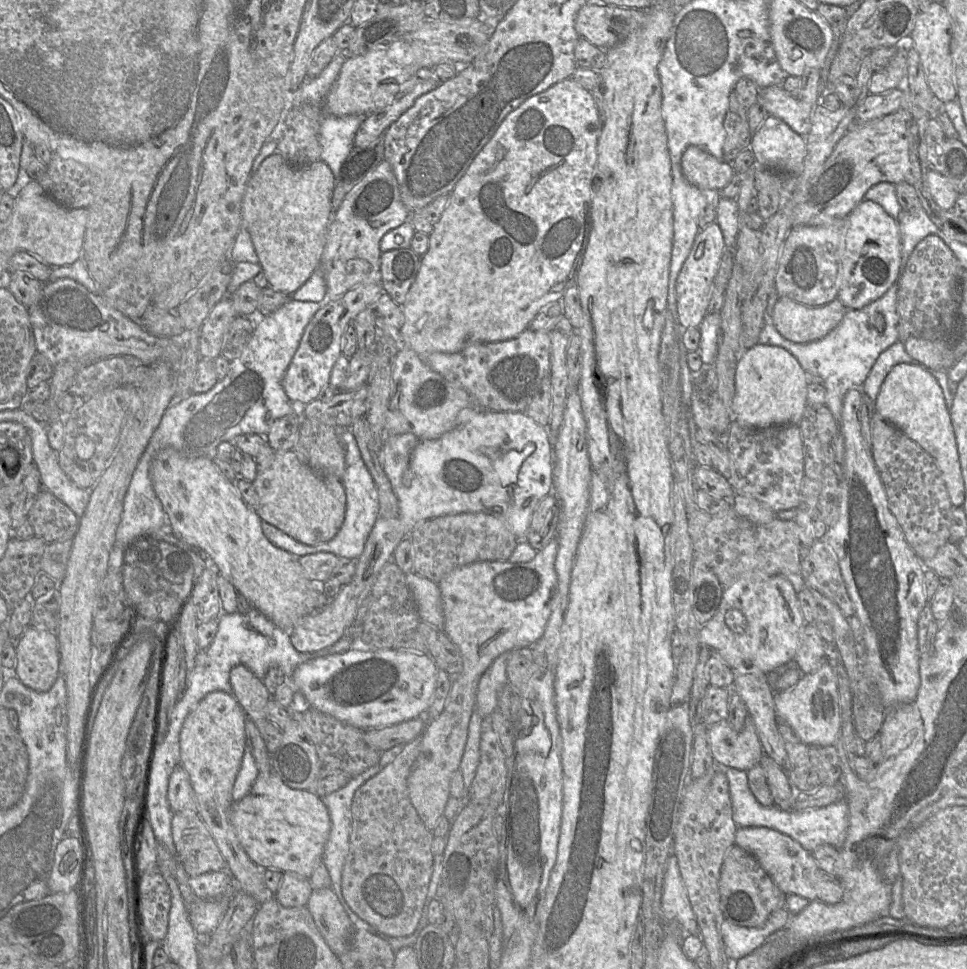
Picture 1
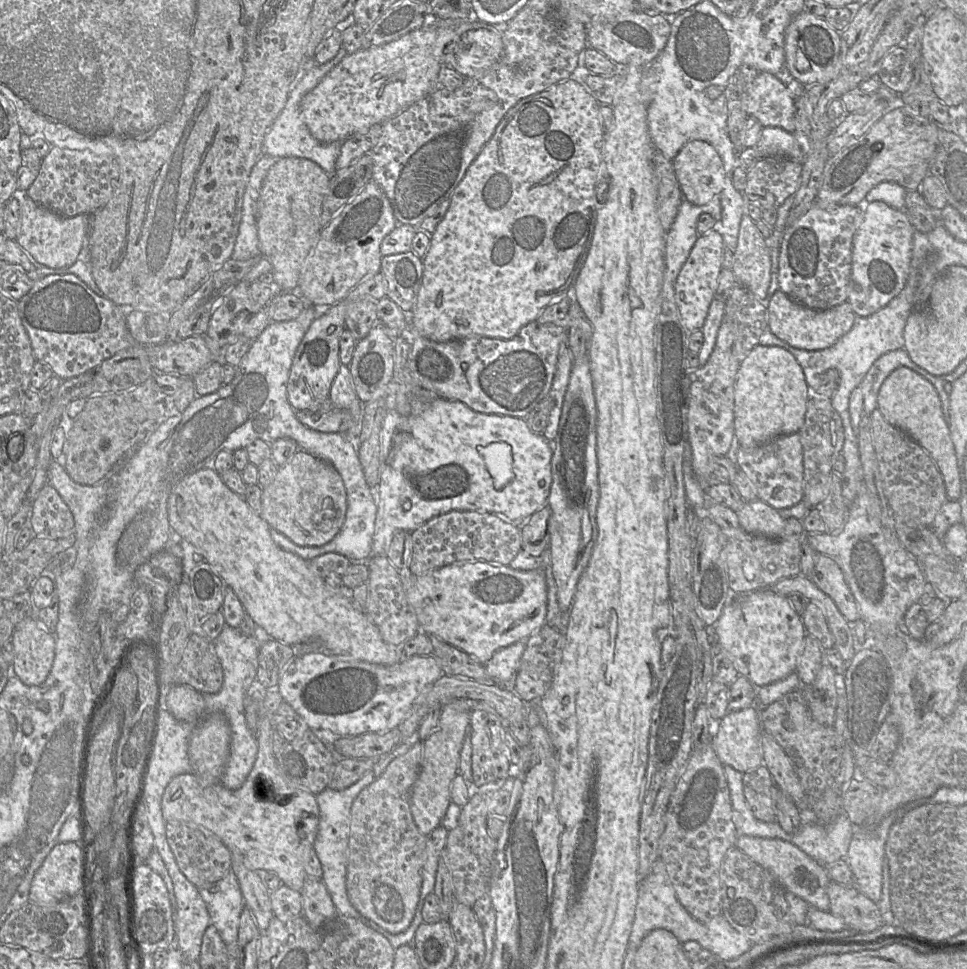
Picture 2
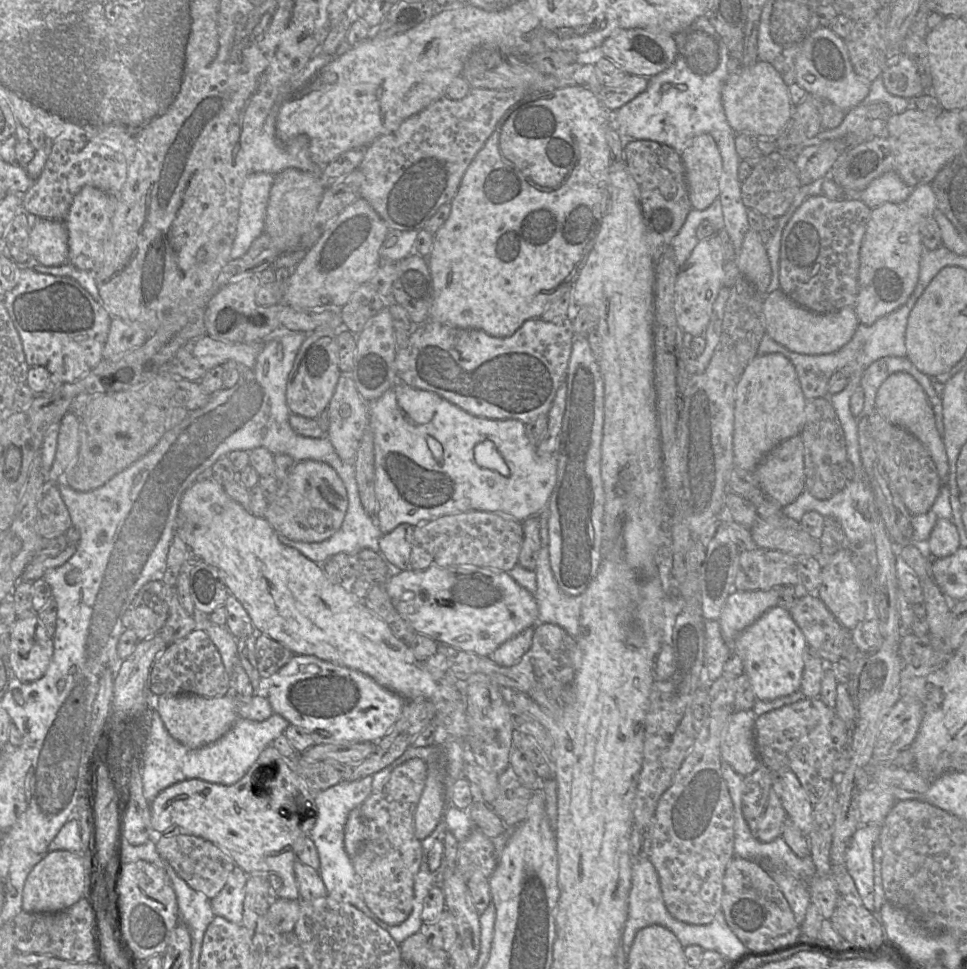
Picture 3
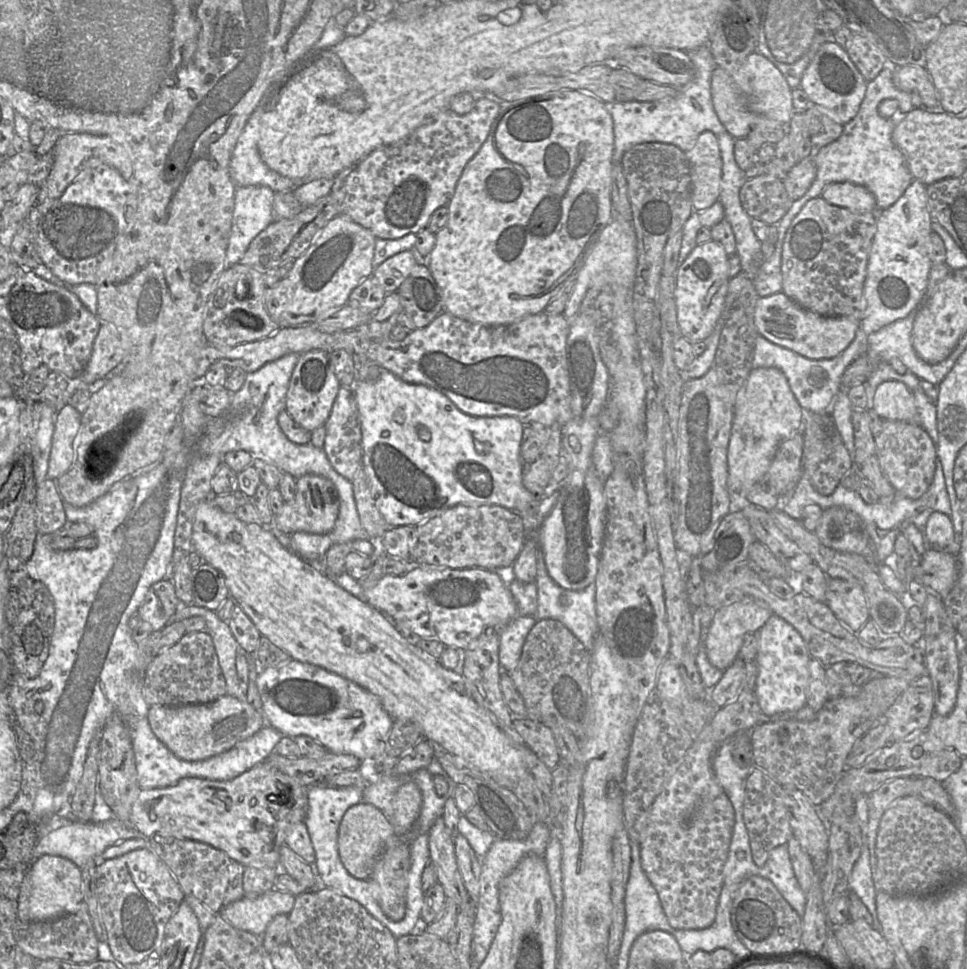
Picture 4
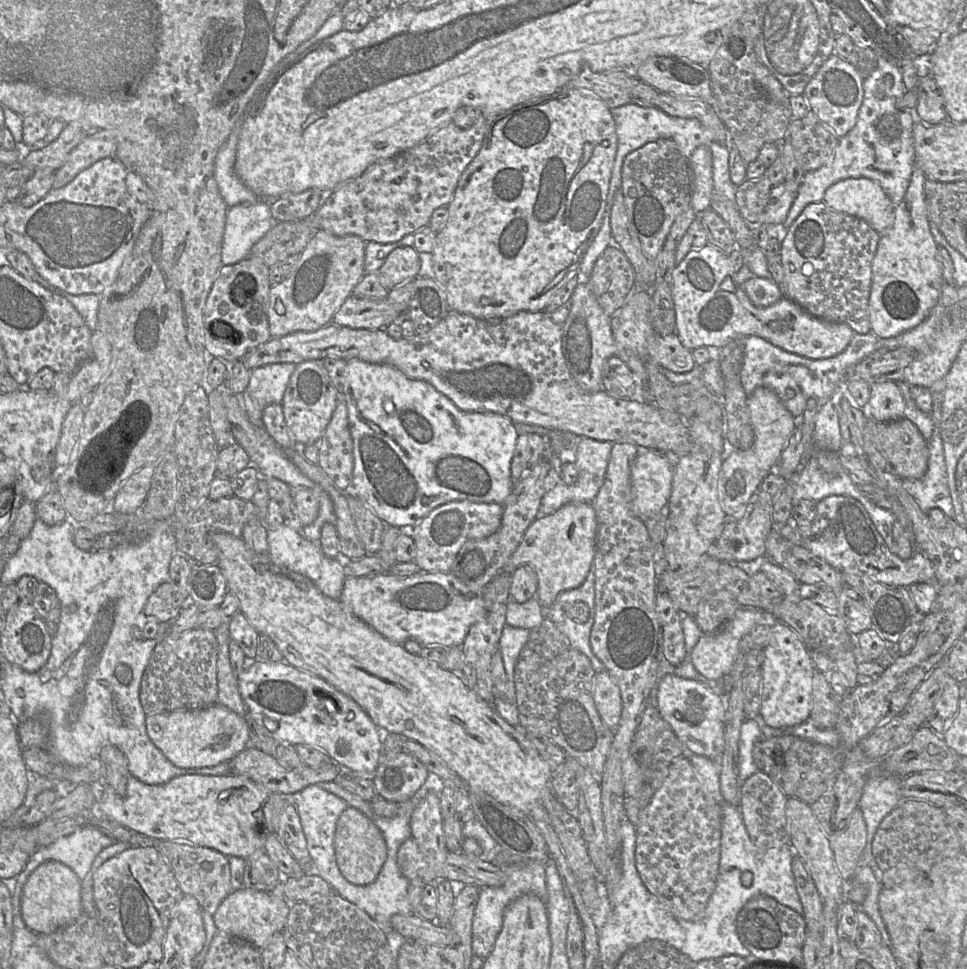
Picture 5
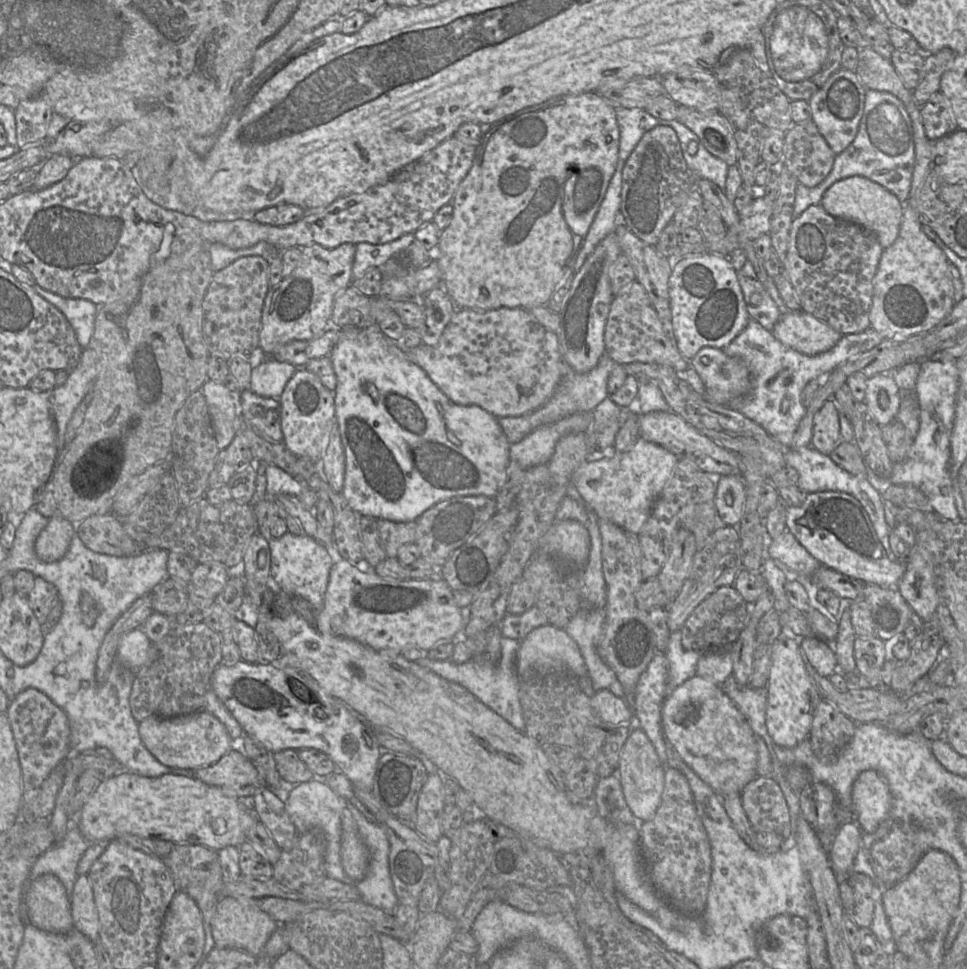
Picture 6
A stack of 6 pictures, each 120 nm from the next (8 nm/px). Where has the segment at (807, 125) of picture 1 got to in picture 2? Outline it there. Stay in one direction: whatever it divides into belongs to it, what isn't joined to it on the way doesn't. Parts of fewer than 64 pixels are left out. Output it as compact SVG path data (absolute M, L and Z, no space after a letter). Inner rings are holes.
M760 72L746 86L746 112L756 118L763 127L779 127L795 132L795 99L777 77Z

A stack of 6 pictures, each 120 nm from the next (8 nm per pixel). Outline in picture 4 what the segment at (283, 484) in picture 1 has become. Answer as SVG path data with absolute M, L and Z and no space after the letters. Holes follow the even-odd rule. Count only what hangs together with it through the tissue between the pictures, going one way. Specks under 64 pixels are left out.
M307 474L296 479L296 486L295 498L290 502L284 501L280 513L273 517L272 525L269 528L274 528L286 534L293 534L295 532L312 534L329 533L334 528L340 505L338 491L333 482L322 476Z

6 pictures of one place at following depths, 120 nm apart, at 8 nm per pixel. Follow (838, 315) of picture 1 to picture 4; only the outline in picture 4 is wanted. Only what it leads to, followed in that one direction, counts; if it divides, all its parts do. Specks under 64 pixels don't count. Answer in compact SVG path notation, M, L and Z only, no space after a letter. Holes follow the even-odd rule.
M783 291L759 297L754 323L760 336L811 360L832 359L840 355L860 328L859 320L848 316L821 316L801 307Z

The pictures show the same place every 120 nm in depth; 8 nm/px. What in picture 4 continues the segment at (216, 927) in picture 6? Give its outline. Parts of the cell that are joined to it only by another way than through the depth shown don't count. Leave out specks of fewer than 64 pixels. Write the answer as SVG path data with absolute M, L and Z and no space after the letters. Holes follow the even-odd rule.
M273 888L257 897L244 896L223 906L216 914L235 928L260 936L276 915L288 915L292 911L295 898Z

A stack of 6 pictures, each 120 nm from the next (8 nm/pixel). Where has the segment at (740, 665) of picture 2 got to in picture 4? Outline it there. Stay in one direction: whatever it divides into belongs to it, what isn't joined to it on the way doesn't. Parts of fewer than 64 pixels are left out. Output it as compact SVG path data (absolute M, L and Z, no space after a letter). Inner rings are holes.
M774 614L757 634L758 651L754 661L758 667L758 675L754 692L761 713L772 716L801 709L806 705L811 660L803 638L791 624Z

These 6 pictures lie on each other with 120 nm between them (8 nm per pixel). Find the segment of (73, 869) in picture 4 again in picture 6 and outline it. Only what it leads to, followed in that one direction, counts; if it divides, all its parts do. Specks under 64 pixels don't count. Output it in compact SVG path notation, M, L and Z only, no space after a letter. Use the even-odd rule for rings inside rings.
M43 874L30 885L26 895L28 917L38 929L51 933L73 930L71 902L62 882L53 874Z

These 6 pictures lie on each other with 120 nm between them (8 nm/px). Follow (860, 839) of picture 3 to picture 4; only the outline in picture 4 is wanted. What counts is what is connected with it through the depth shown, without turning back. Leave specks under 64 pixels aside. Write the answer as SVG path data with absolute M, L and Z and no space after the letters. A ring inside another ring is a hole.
M862 846L859 858L855 862L850 879L849 891L854 892L862 900L873 919L873 928L883 934L882 924L878 918L876 906L876 889L872 879L869 848Z

